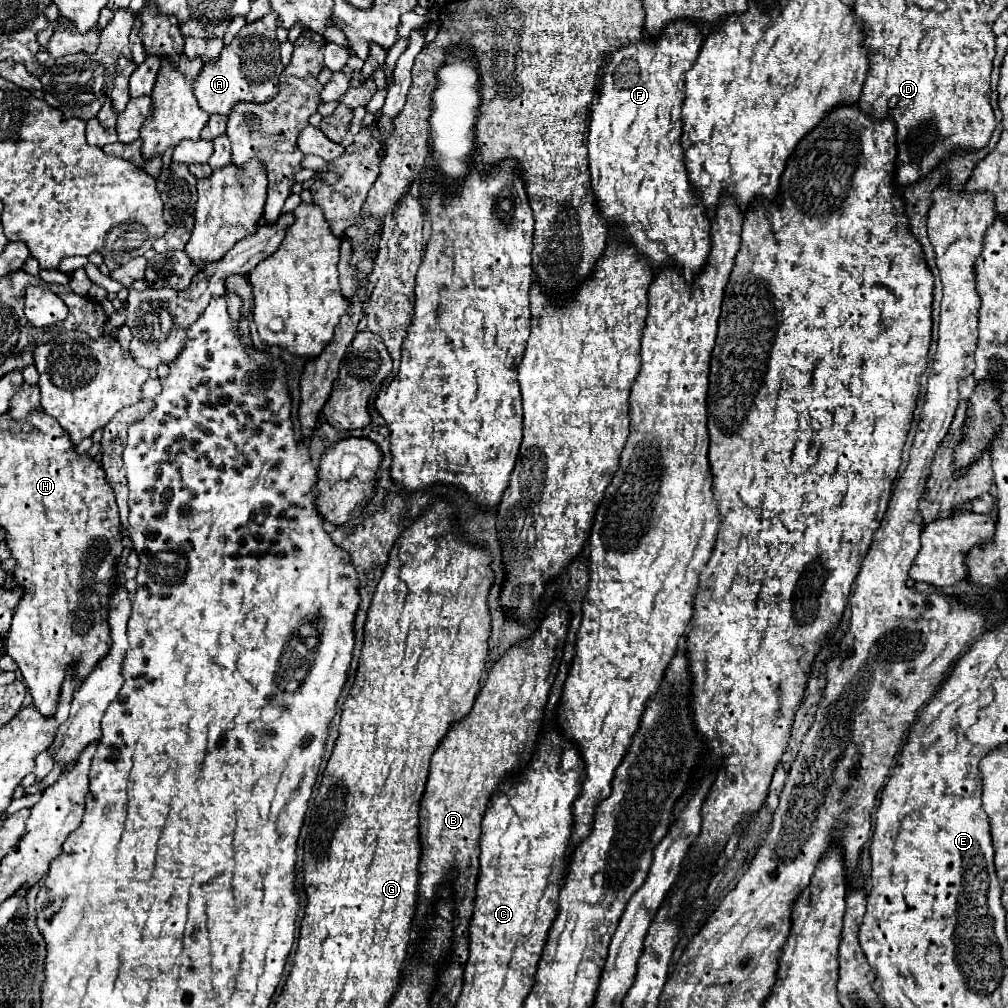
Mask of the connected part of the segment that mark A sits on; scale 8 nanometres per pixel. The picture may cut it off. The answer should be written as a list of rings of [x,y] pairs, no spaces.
[[[270,12],[258,22],[246,24],[230,46],[224,46],[216,64],[204,64],[194,82],[194,94],[198,106],[210,114],[222,114],[228,118],[236,102],[266,102],[278,94],[278,80],[284,70],[280,64],[280,42],[276,38],[278,14]]]

